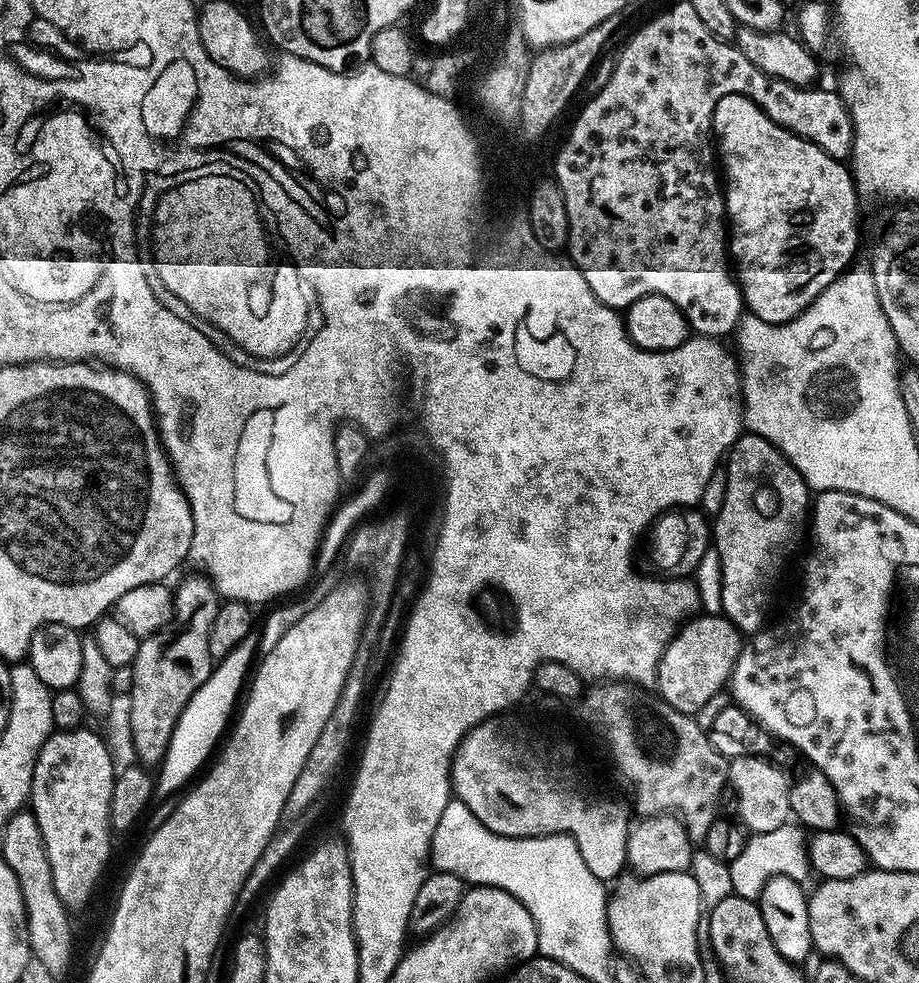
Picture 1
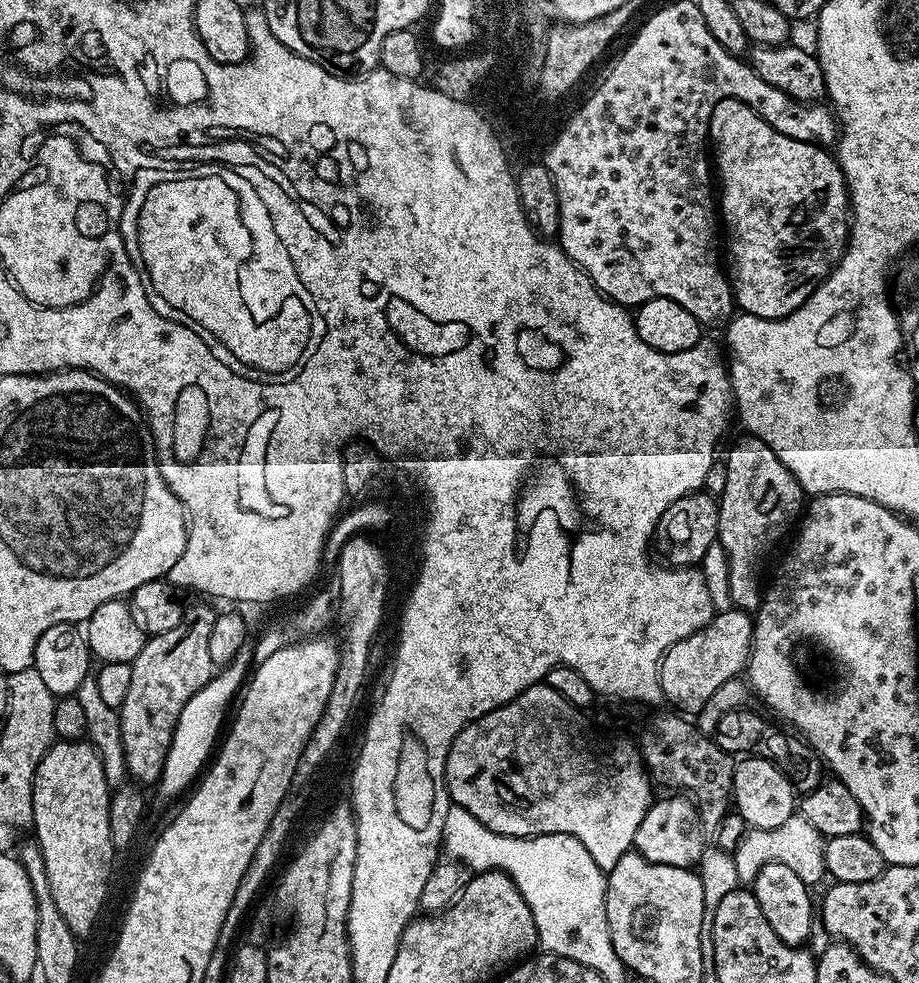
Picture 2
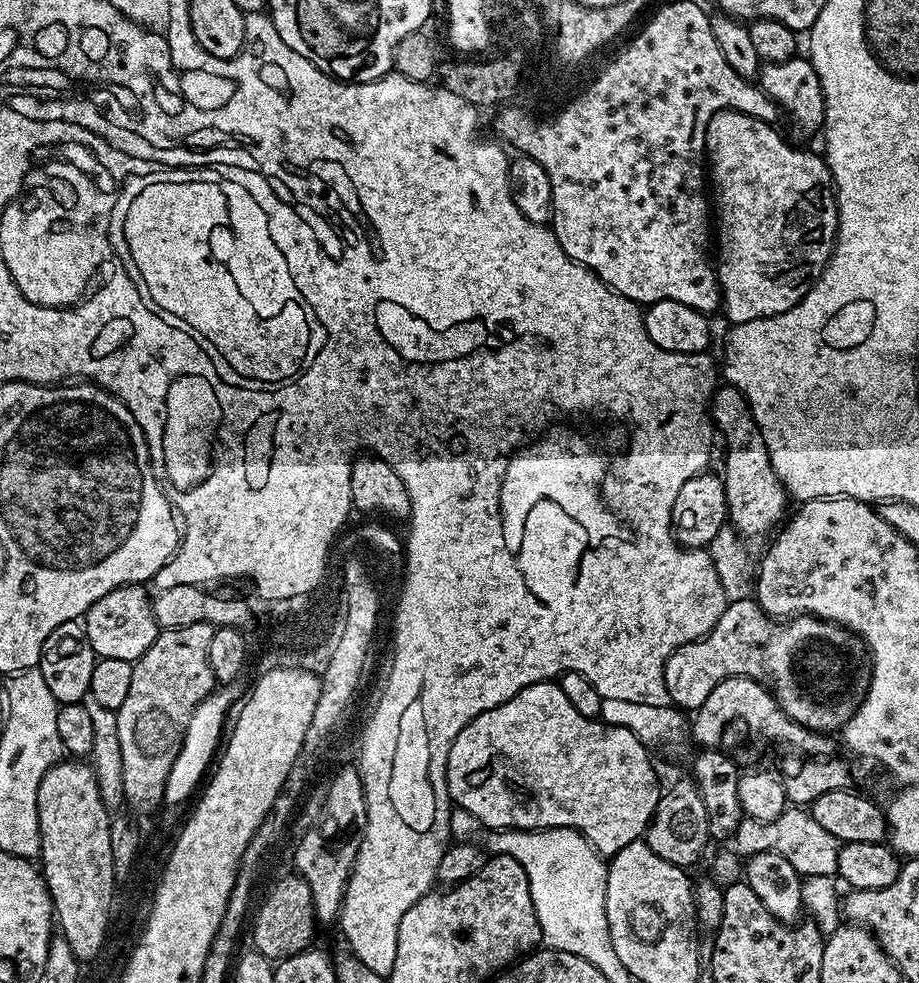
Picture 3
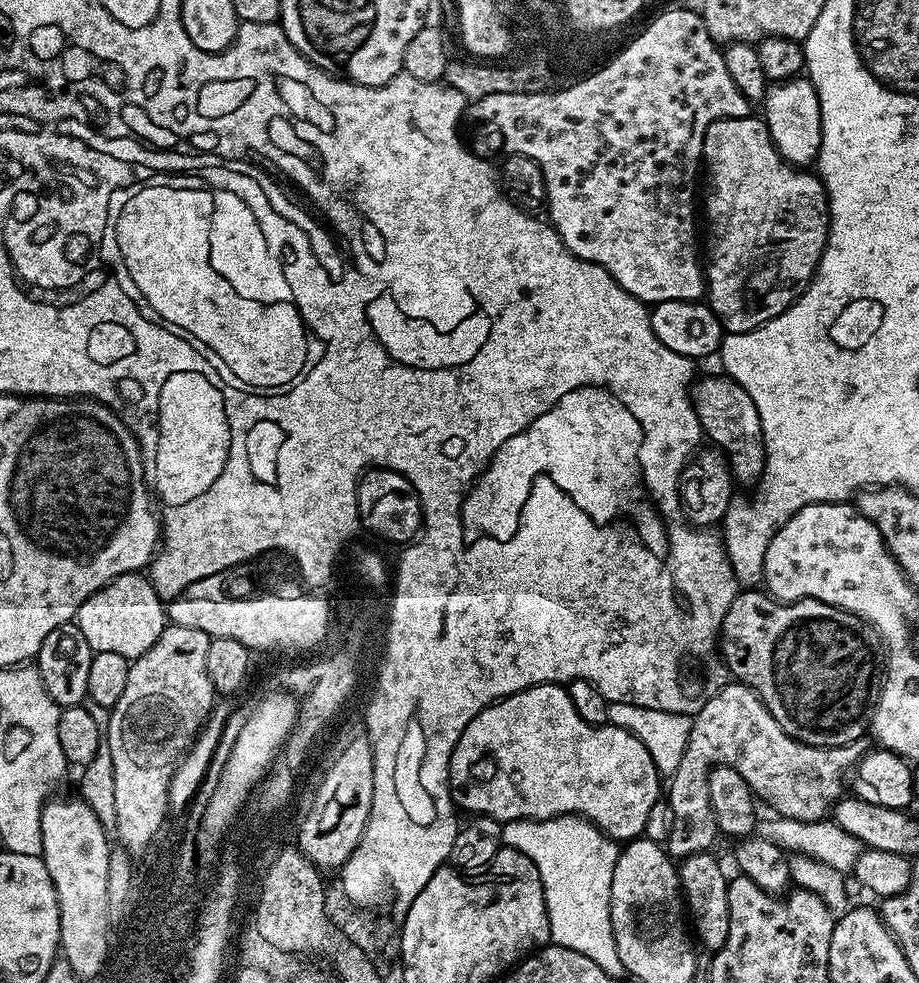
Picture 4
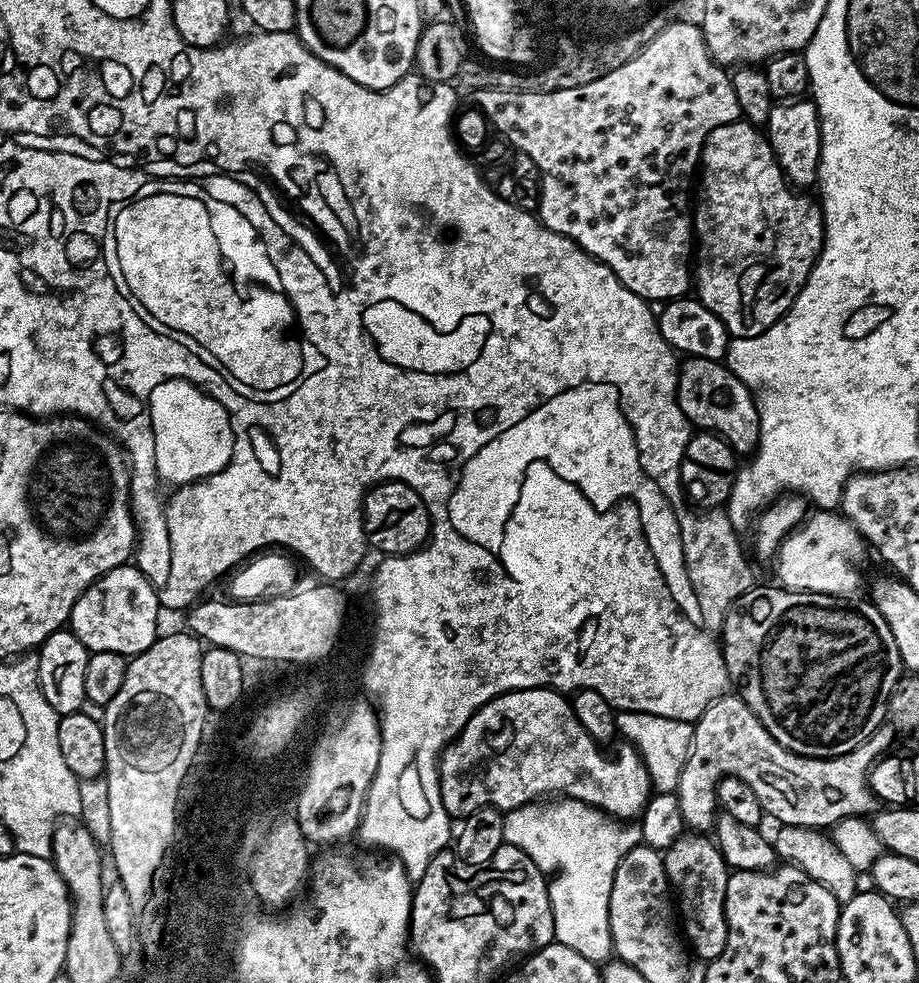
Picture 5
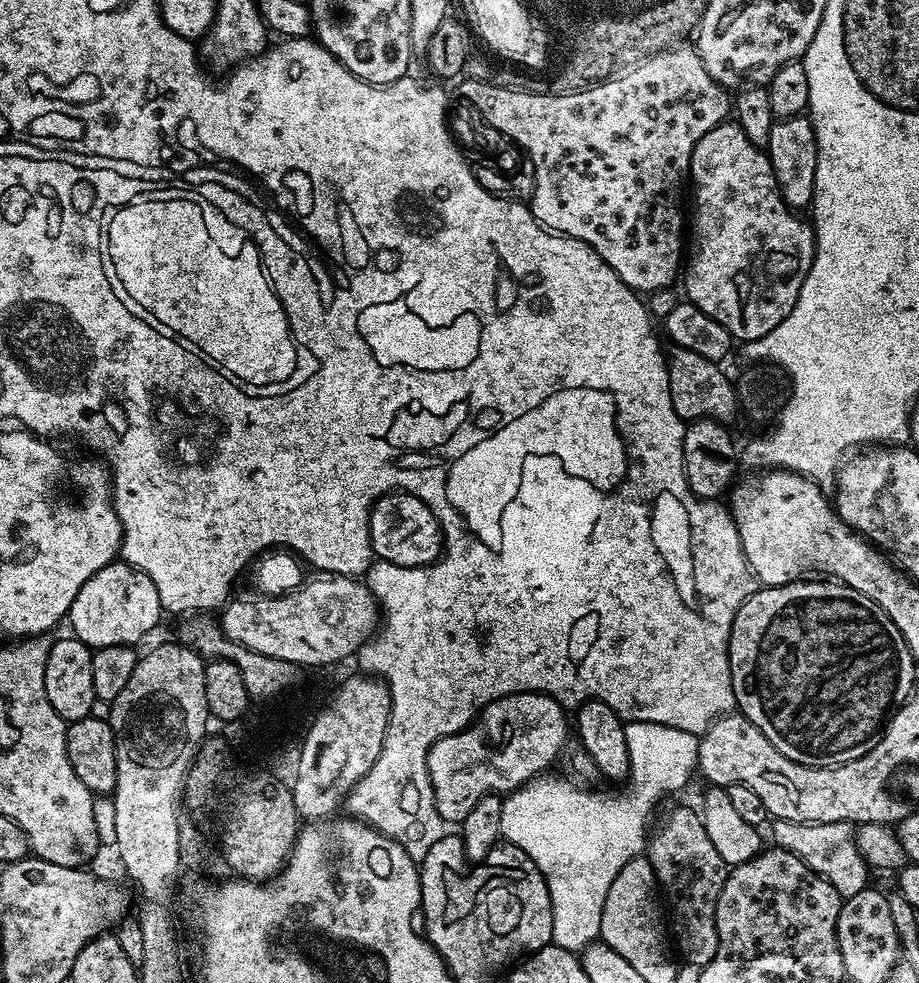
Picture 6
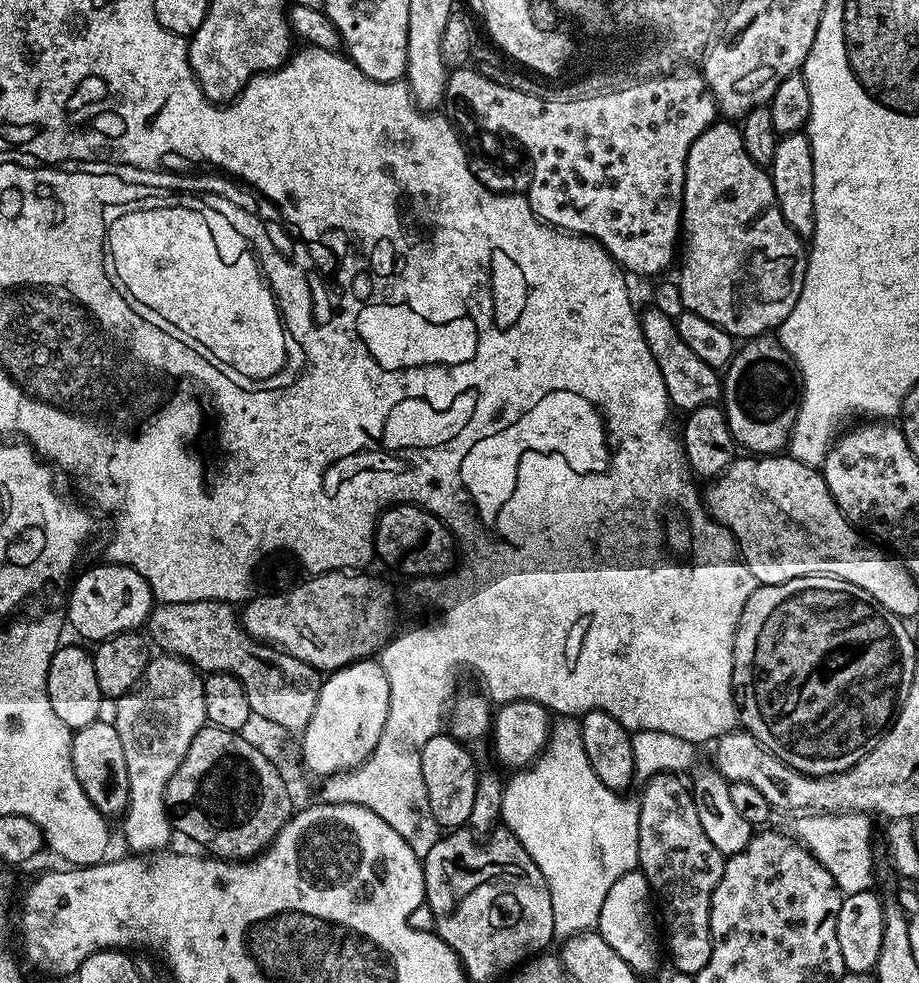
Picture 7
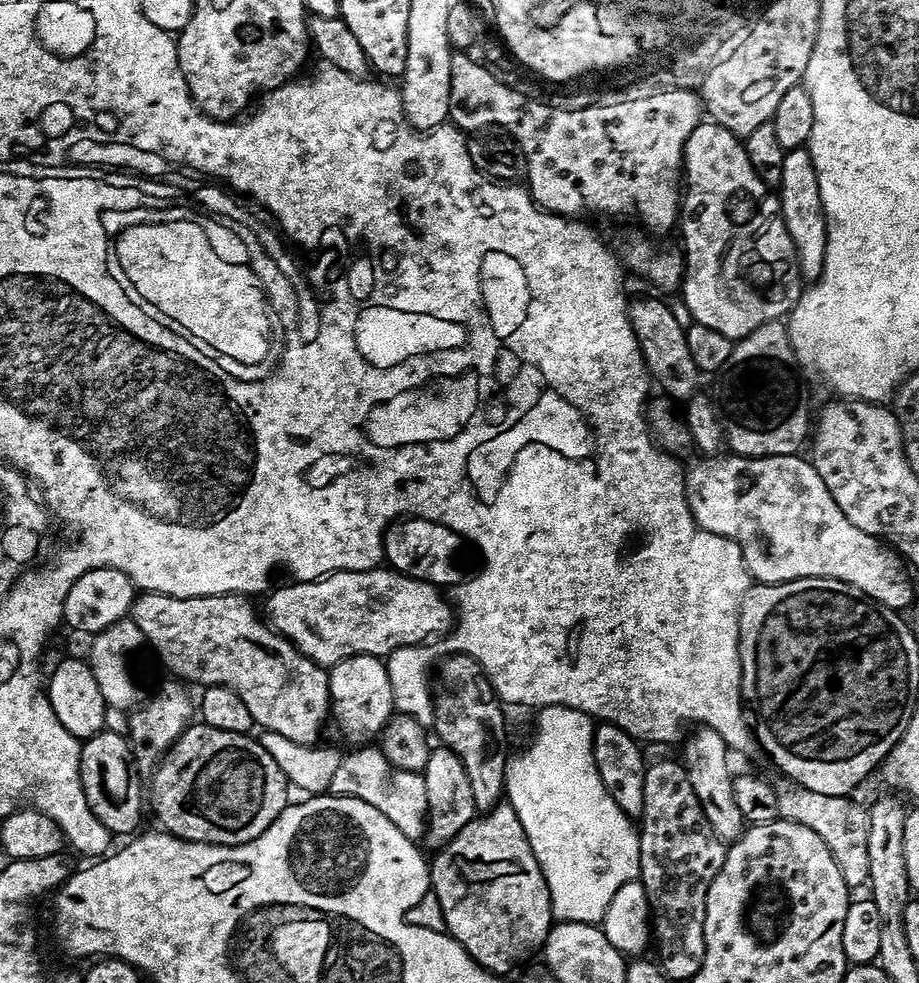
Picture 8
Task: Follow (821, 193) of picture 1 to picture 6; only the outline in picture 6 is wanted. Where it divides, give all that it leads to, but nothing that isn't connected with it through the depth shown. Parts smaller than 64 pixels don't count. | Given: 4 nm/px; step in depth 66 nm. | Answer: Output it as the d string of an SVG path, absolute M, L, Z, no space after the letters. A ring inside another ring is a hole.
M735 122L719 124L714 126L714 130L702 134L702 138L694 146L690 184L691 187L696 187L696 197L693 200L691 197L690 200L690 232L692 228L692 240L690 236L690 247L687 249L686 263L682 268L684 292L688 295L685 296L687 303L698 306L698 310L702 310L702 314L710 314L710 318L714 318L714 322L721 324L731 334L733 341L747 342L762 338L766 334L770 334L770 330L774 330L774 326L778 326L778 322L782 322L782 318L786 318L790 314L790 310L802 290L802 282L810 270L812 259L816 253L816 233L811 223L807 219L799 220L796 217L799 215L789 208L788 203L781 198L774 178L774 170L768 161L767 151L754 146L754 142L750 142L750 138L746 138L746 134L742 134L740 125Z

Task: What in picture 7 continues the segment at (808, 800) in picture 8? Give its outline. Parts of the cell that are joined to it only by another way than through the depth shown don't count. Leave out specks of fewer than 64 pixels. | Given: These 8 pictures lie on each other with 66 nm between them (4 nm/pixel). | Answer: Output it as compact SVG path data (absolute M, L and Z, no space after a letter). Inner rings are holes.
M865 813L808 814L793 820L796 821L790 827L791 835L830 870L830 878L834 878L844 896L866 892L873 887L872 879L876 876L876 860L872 857L873 821Z

